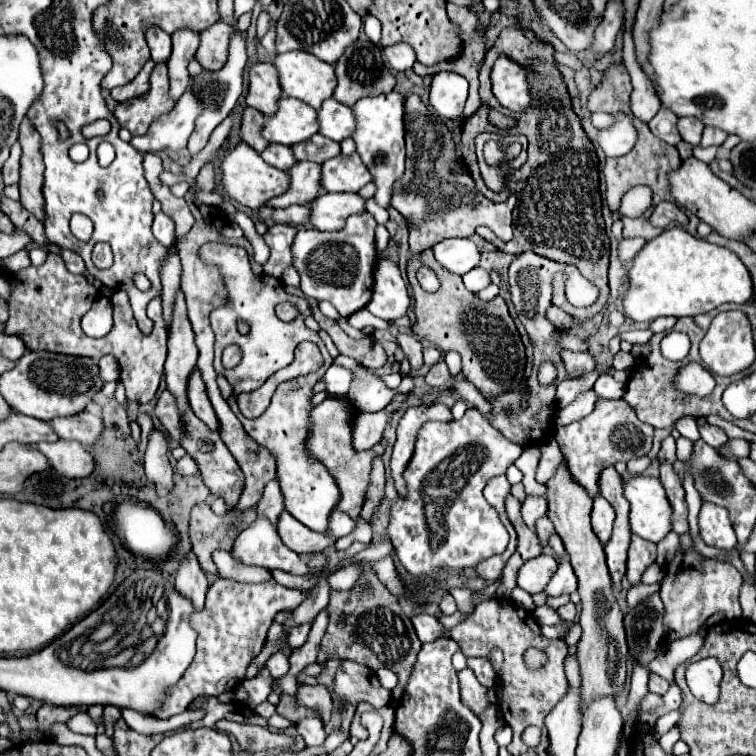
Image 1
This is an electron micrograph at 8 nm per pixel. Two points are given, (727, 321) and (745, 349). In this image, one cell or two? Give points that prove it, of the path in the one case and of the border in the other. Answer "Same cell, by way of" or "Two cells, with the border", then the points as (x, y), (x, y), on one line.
Same cell, by way of (744, 348)

